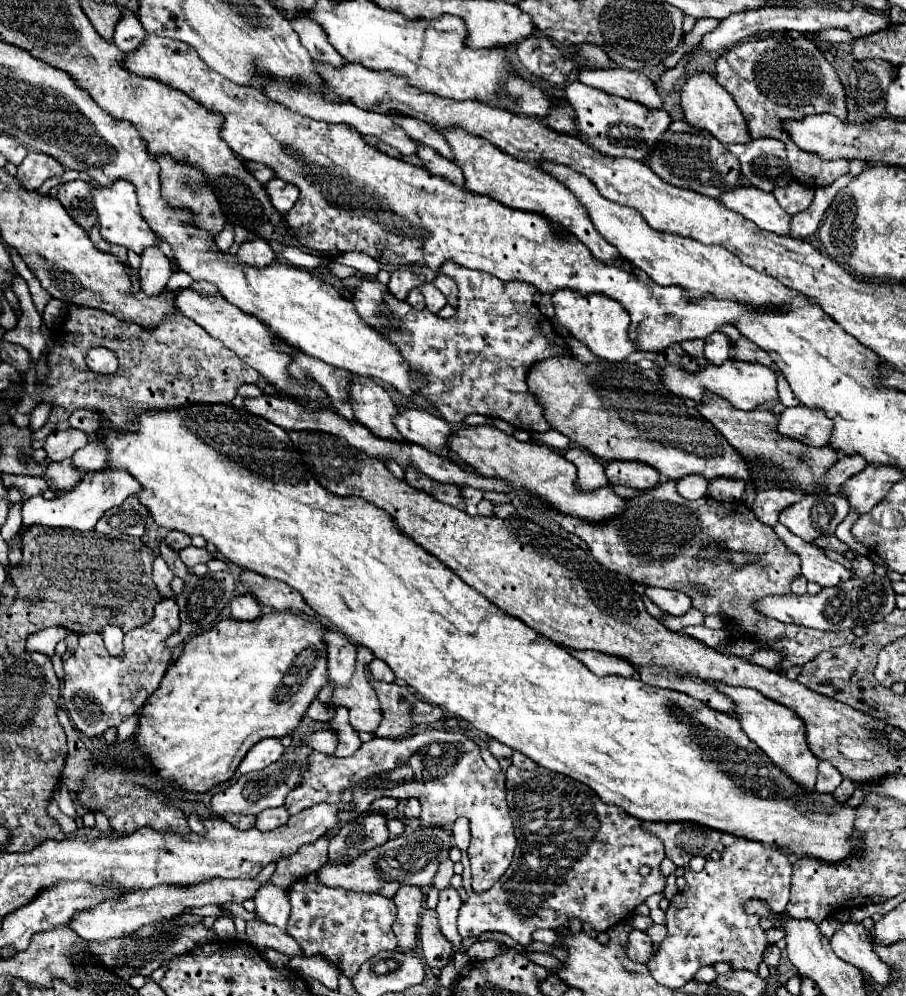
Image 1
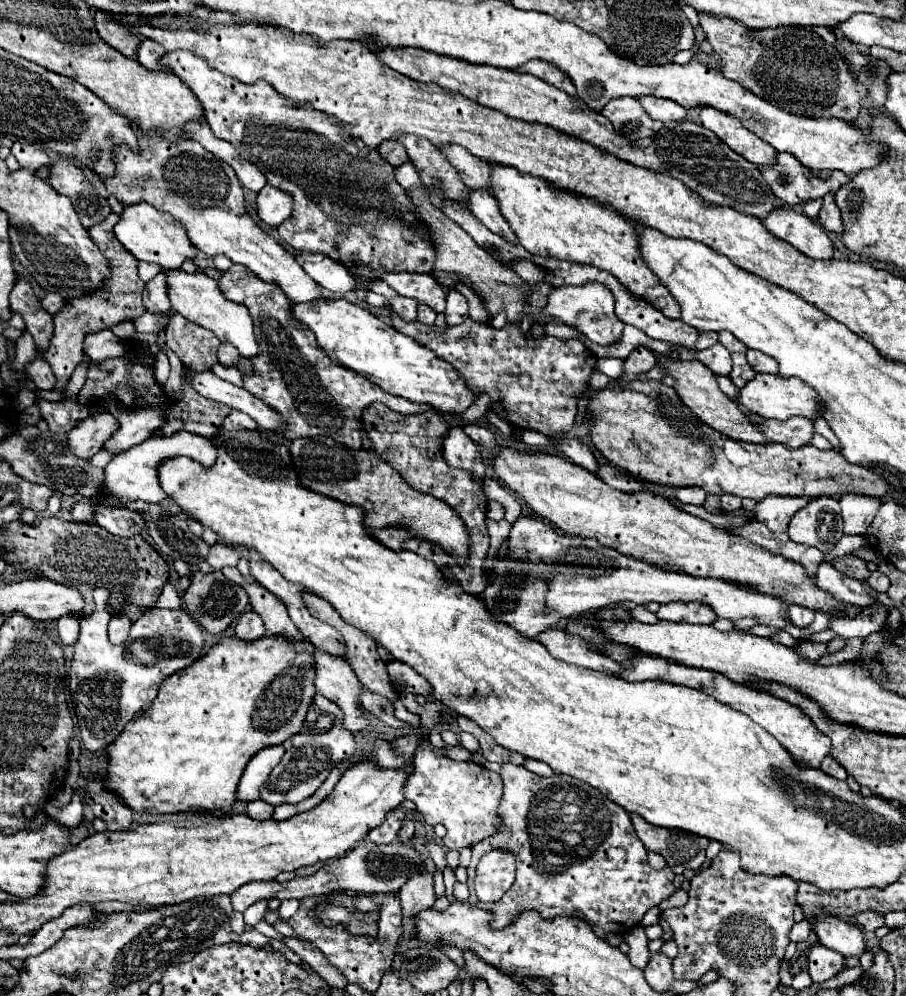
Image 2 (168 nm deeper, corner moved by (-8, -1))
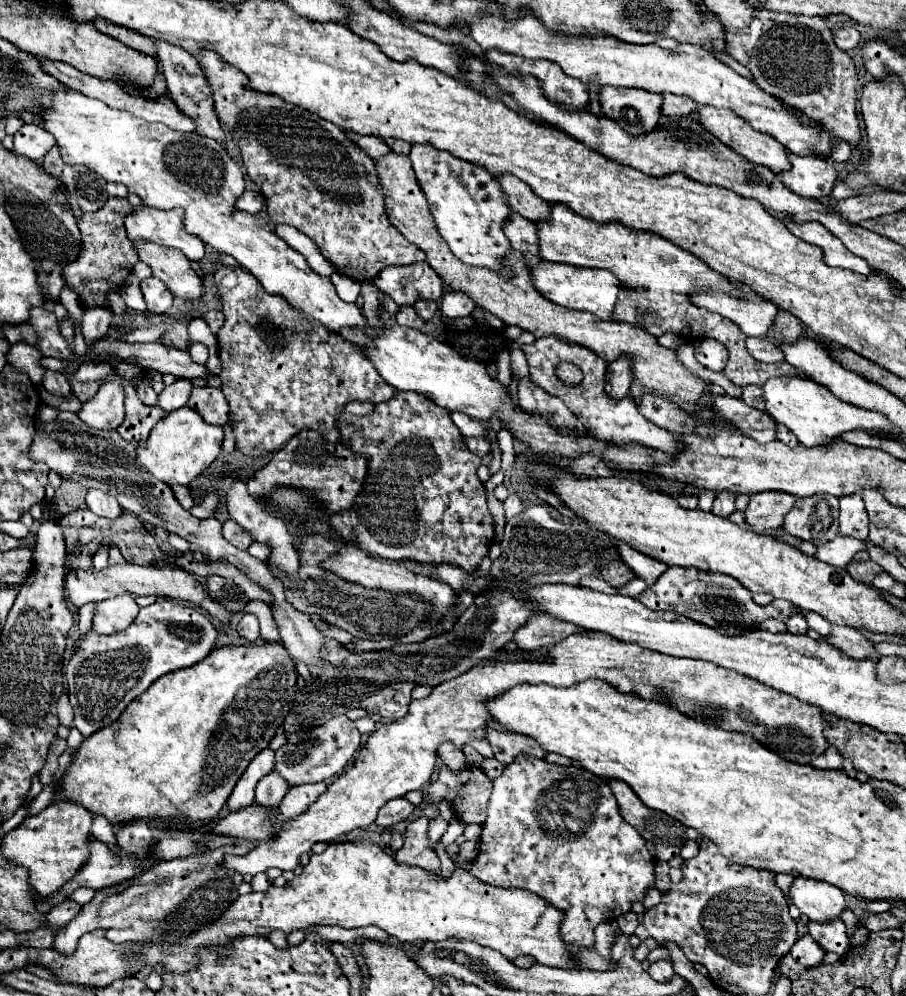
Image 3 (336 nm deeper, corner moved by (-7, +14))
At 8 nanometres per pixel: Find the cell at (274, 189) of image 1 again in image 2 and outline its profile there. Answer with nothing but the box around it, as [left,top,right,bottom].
[257,185,293,225]

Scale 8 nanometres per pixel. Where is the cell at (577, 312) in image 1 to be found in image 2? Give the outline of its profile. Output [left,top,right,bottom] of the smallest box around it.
[541,283,623,345]

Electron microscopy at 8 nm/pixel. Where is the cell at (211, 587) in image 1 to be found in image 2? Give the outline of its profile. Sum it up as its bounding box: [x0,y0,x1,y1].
[183,571,249,635]

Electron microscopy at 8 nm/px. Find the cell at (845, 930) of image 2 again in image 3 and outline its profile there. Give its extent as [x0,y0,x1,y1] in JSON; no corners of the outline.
[788,878,846,922]

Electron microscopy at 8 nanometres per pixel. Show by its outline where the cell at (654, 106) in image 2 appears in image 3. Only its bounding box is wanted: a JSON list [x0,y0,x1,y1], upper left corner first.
[664,94,698,116]

